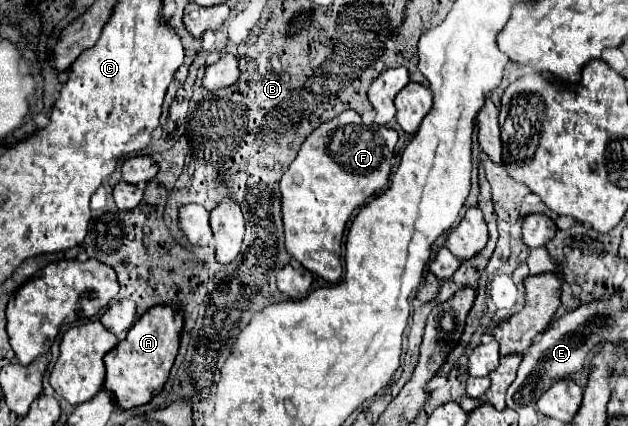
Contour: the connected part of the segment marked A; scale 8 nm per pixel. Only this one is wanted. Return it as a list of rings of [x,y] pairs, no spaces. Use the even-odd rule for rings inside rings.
[[[153,306],[139,318],[139,322],[135,322],[135,326],[127,332],[125,340],[121,340],[111,352],[105,354],[103,362],[107,368],[107,378],[103,382],[103,388],[113,394],[119,410],[143,406],[161,392],[179,350],[181,328],[183,314],[179,308]]]

